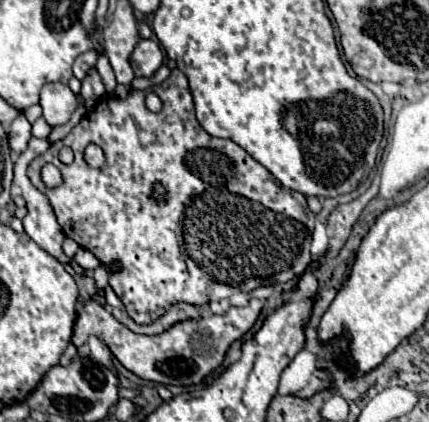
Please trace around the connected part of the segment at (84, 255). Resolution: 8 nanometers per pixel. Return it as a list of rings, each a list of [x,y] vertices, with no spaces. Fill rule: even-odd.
[[[78,249],[76,255],[74,255],[74,261],[76,261],[82,269],[86,269],[86,271],[94,271],[94,269],[100,265],[100,261],[98,261],[90,251],[86,251],[86,249]]]

